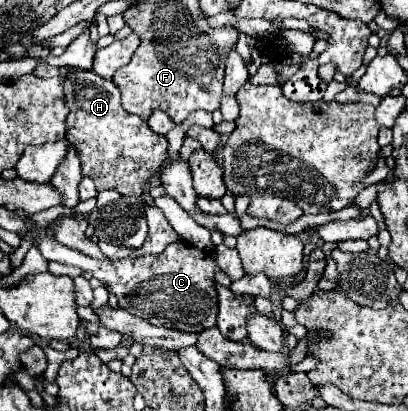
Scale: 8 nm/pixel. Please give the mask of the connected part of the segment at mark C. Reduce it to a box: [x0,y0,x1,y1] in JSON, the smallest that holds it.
[34,230,218,332]

